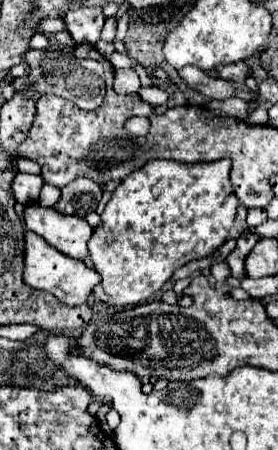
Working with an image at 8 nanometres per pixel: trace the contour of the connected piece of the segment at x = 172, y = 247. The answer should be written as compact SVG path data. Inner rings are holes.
M151 160L143 168L131 172L117 190L101 214L101 224L89 238L89 256L93 268L101 274L101 290L107 298L101 298L109 306L133 308L149 300L171 274L191 260L201 260L217 252L227 240L237 214L237 196L229 182L231 160L215 160L207 164L179 164L175 160Z

